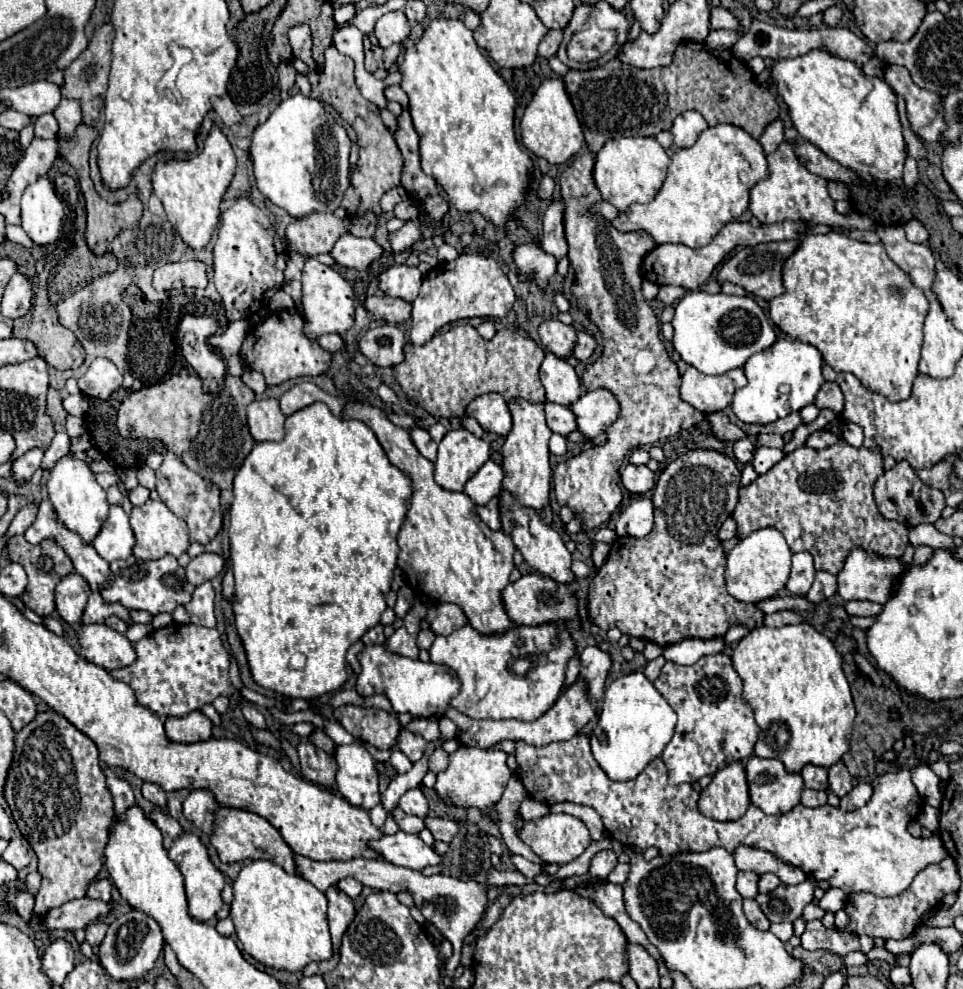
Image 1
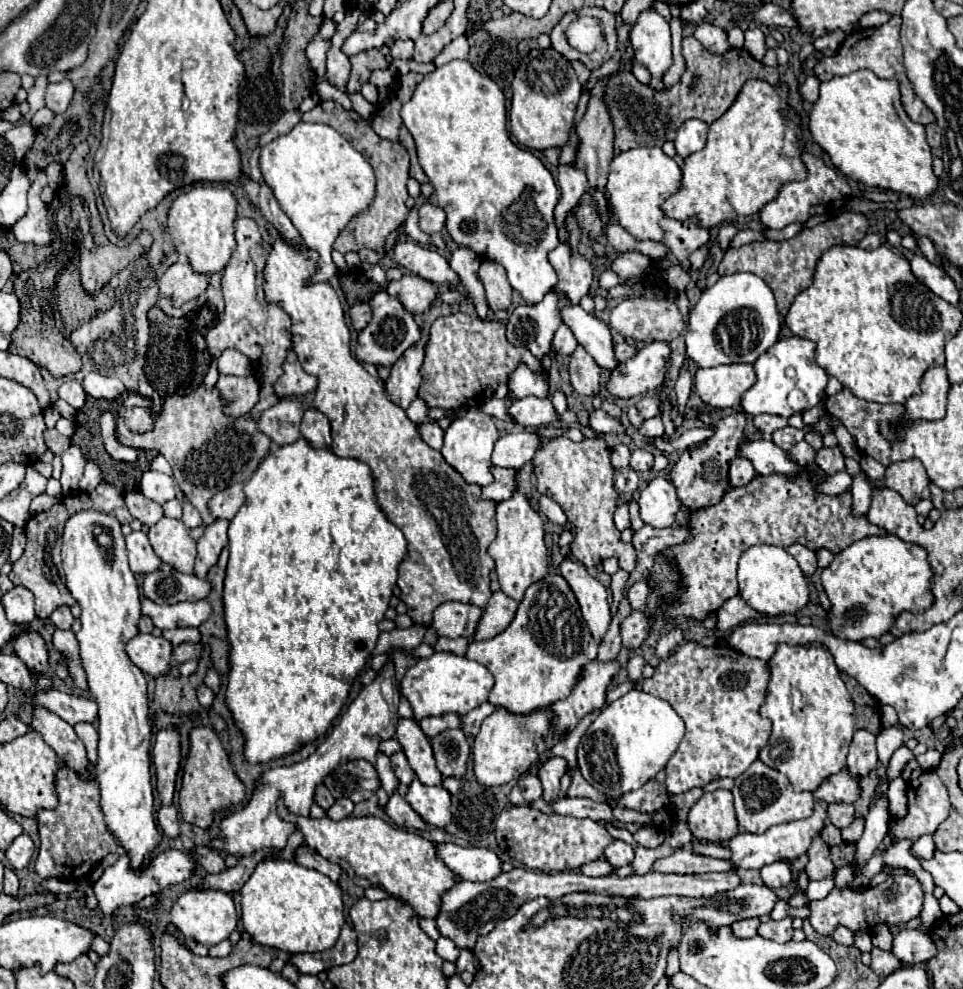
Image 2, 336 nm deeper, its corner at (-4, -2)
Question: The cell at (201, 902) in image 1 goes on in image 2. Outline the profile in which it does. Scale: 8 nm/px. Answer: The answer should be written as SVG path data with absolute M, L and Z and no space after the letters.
M186 890L176 904L172 906L172 924L184 934L190 942L200 942L206 948L226 940L238 924L238 914L234 900L226 892L212 892L212 890Z

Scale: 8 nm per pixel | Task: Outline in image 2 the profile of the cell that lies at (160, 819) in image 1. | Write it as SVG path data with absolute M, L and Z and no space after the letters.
M200 846L200 848L196 848L196 850L198 850L198 862L200 862L200 866L202 866L208 874L220 874L220 872L224 872L224 870L228 868L226 862L224 862L224 858L218 856L216 852L212 852L212 850L204 848L204 846Z

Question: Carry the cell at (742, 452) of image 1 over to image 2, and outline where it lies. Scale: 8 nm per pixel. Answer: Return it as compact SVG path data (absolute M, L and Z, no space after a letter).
M738 456L738 458L734 458L734 460L730 462L728 480L730 480L730 486L732 486L732 488L746 486L754 476L756 476L756 470L754 470L754 466L752 466L750 460Z

